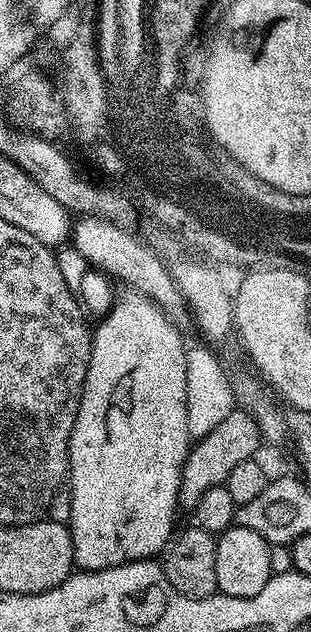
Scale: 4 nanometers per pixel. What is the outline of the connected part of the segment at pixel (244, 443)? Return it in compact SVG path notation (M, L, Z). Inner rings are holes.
M232 410L229 416L225 416L225 420L221 420L221 424L217 424L217 428L213 428L213 432L198 439L187 451L179 485L180 503L184 507L187 505L187 508L194 508L201 496L209 492L209 488L217 488L226 483L227 477L237 464L254 459L262 445L264 440L257 428L257 420L253 420L253 416L249 416L244 410Z

